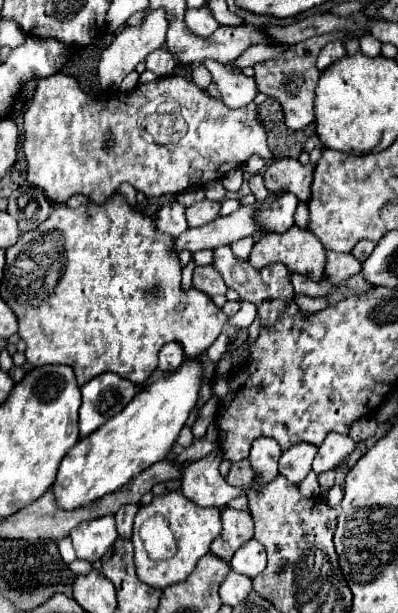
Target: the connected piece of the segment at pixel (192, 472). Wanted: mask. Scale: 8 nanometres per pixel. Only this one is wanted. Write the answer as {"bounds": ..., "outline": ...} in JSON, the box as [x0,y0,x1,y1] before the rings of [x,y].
{"bounds":[181,449,243,509],"outline":[[[221,449],[211,455],[193,461],[185,467],[181,493],[201,507],[217,507],[225,509],[233,499],[243,495],[241,487],[231,487],[223,475],[219,473],[219,465],[223,463]]]}

